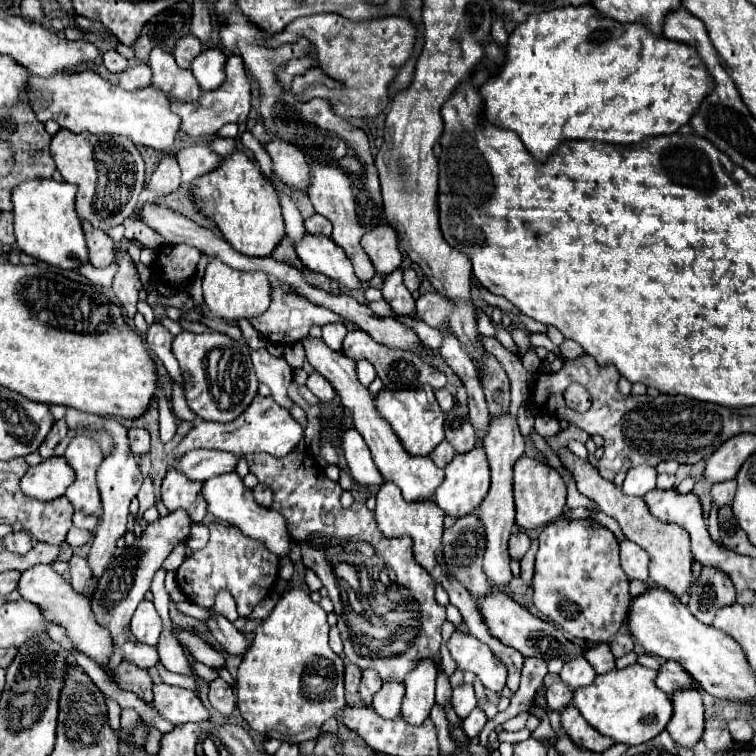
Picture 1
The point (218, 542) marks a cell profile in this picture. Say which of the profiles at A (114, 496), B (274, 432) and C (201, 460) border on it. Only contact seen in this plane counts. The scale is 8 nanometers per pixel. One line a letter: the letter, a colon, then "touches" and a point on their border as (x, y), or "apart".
A: apart
B: apart
C: apart

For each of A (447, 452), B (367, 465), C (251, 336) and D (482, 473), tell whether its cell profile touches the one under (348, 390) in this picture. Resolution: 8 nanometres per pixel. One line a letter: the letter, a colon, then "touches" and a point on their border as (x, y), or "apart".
A: touches (434, 462)
B: touches (369, 450)
C: apart
D: touches (439, 485)

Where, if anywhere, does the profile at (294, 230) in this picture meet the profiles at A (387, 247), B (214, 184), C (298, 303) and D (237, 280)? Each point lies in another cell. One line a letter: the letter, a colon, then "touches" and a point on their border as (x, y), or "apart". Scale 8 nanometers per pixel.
A: apart
B: touches (281, 212)
C: apart
D: apart

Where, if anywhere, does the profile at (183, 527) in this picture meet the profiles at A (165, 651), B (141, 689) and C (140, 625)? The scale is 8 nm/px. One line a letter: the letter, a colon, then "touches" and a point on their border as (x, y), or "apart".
A: touches (158, 654)
B: touches (135, 663)
C: touches (132, 632)

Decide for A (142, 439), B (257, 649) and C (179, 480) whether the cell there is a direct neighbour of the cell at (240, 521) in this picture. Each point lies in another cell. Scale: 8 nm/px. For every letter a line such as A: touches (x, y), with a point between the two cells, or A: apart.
A: apart
B: apart
C: touches (204, 496)

